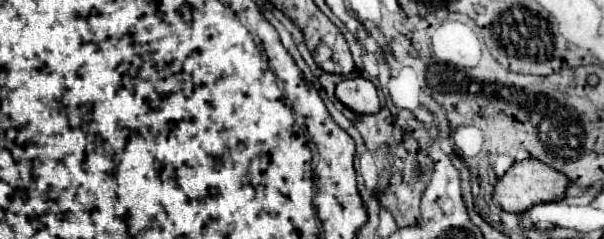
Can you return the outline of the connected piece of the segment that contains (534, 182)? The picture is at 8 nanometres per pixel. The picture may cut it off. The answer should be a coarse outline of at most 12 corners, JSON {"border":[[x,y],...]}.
{"border":[[536,158],[516,162],[494,200],[522,214],[562,200],[568,176]]}

